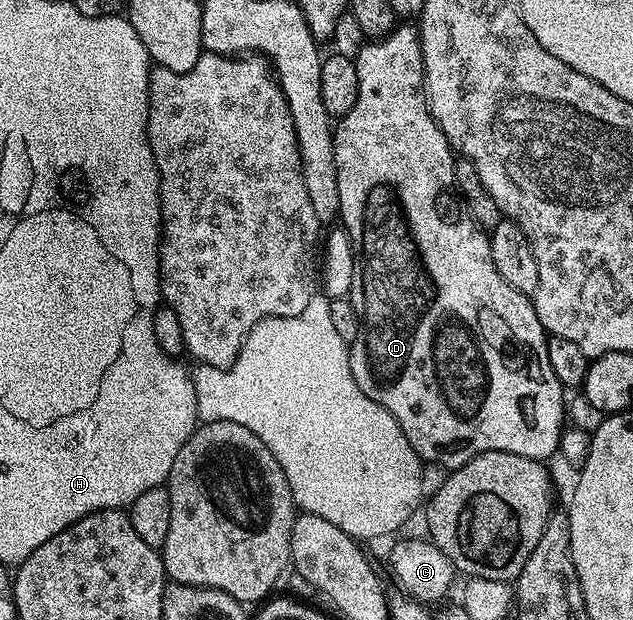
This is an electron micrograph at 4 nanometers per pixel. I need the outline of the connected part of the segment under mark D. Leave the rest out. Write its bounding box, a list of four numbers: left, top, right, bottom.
[334,26,564,469]

